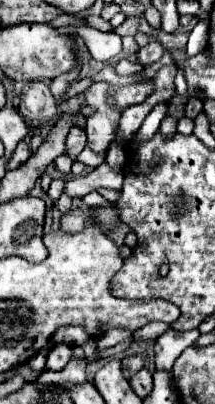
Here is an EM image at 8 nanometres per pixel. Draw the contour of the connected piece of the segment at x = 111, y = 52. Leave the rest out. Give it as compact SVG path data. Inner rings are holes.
M61 27L71 35L81 35L85 45L91 49L91 57L97 61L109 61L121 51L121 37L117 33L101 33L93 27Z

